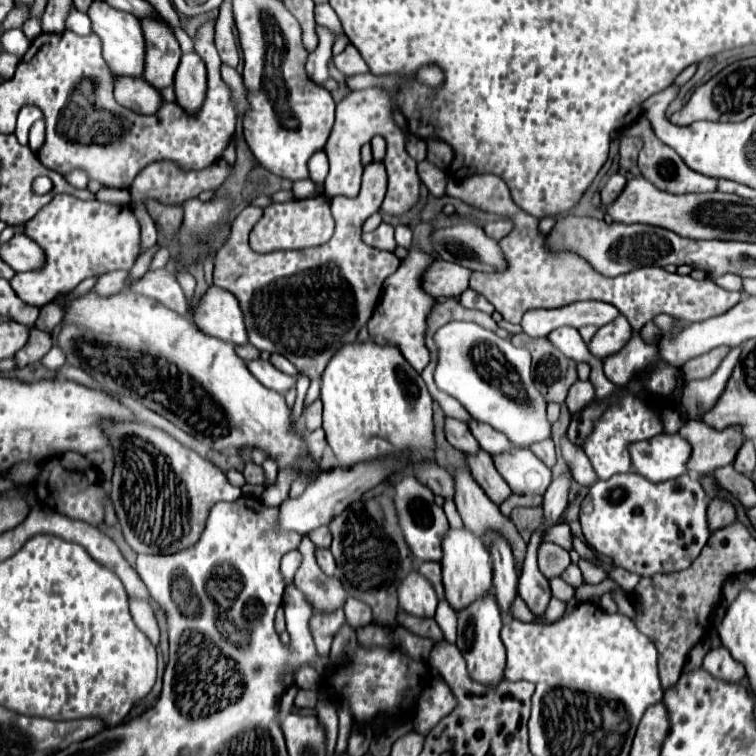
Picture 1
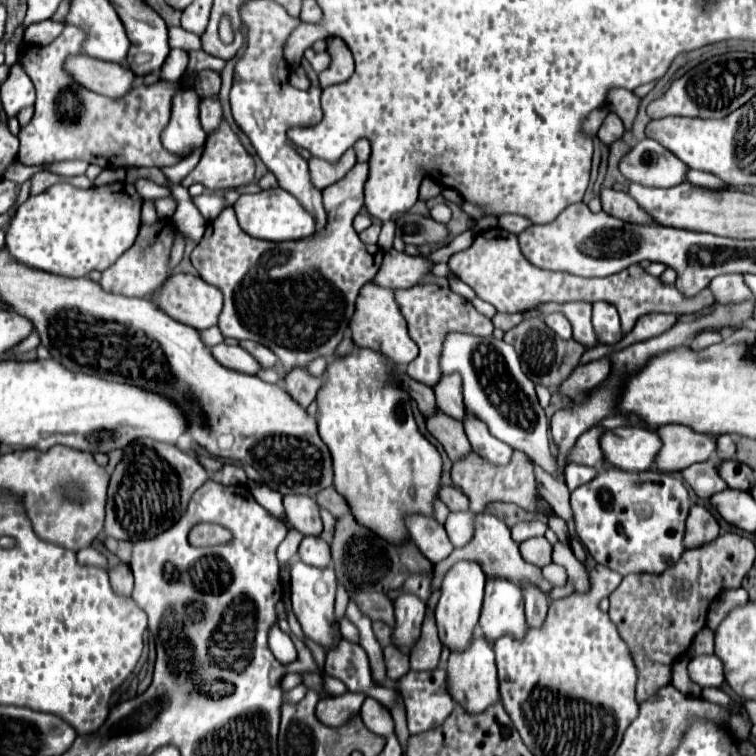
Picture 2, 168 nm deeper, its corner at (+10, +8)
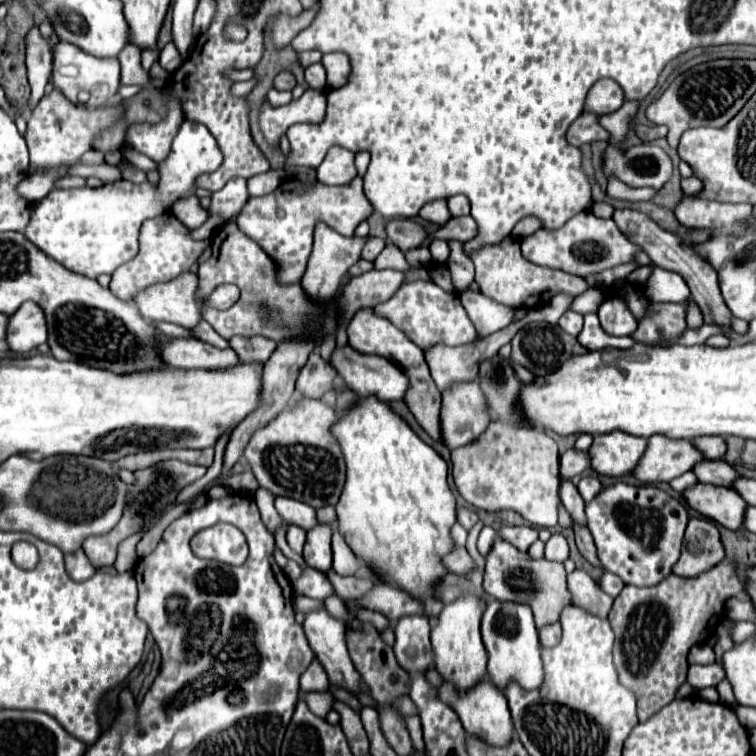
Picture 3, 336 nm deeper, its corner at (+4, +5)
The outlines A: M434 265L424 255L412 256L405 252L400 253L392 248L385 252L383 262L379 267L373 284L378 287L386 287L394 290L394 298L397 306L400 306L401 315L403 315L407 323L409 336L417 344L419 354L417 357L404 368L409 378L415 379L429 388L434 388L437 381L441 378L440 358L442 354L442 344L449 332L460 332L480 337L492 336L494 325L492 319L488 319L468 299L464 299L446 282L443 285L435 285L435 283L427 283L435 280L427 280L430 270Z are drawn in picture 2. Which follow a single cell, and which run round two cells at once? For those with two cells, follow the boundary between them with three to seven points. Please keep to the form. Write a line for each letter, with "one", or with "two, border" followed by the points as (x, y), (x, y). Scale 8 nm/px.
A: two, border (426, 280), (419, 281), (407, 288), (397, 288), (394, 290)

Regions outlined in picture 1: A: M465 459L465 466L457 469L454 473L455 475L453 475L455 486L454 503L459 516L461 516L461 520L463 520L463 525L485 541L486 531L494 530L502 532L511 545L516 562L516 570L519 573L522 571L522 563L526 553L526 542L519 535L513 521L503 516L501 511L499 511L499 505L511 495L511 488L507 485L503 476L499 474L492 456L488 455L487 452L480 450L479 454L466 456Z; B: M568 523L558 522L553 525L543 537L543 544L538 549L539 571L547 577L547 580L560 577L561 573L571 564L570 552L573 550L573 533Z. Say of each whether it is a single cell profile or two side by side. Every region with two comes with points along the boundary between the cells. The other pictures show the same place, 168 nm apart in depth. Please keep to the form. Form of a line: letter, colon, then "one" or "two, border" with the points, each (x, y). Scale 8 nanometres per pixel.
A: two, border (465, 464), (474, 480), (498, 506)
B: two, border (544, 542), (549, 541), (559, 544), (570, 551)

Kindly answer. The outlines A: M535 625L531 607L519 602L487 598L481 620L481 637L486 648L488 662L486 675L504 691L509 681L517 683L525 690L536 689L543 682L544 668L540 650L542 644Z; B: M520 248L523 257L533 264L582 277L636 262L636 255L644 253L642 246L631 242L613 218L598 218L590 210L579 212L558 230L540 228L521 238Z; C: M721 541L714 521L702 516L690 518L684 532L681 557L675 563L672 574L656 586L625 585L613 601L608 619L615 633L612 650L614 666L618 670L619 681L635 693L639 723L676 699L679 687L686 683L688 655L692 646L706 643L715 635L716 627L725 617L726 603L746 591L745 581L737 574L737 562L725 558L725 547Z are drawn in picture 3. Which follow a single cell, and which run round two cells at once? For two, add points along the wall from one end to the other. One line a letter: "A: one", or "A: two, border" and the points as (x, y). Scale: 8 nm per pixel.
A: one
B: one
C: two, border (725, 558), (691, 576), (681, 576), (674, 572), (672, 573)

